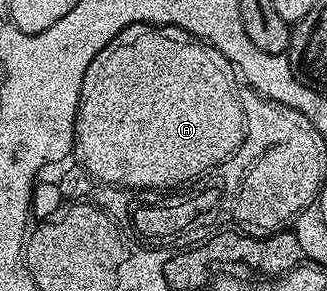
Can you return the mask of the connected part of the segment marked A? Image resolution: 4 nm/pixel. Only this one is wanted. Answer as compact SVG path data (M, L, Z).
M130 25L125 27L125 31L118 33L95 56L93 63L89 63L89 71L85 71L86 85L83 86L82 112L79 114L78 125L78 148L79 153L94 170L99 177L107 178L108 181L123 181L124 184L135 185L163 185L173 181L183 180L184 177L191 177L191 173L198 173L200 169L208 163L217 161L217 143L211 143L211 127L219 123L227 125L227 111L239 109L239 101L235 101L235 81L237 80L236 66L232 65L221 51L214 49L205 41L200 41L198 37L192 37L184 29L177 28L176 25Z

